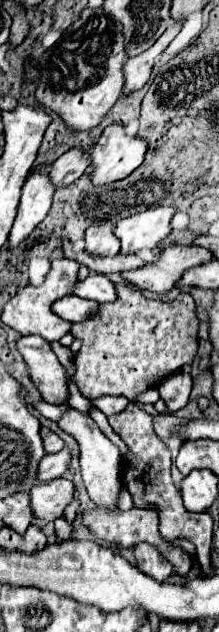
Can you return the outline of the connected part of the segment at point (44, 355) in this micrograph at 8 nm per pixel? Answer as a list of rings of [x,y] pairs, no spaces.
[[[22,336],[18,340],[18,350],[24,356],[28,374],[42,392],[44,400],[50,404],[68,404],[68,374],[50,344],[40,336]]]

